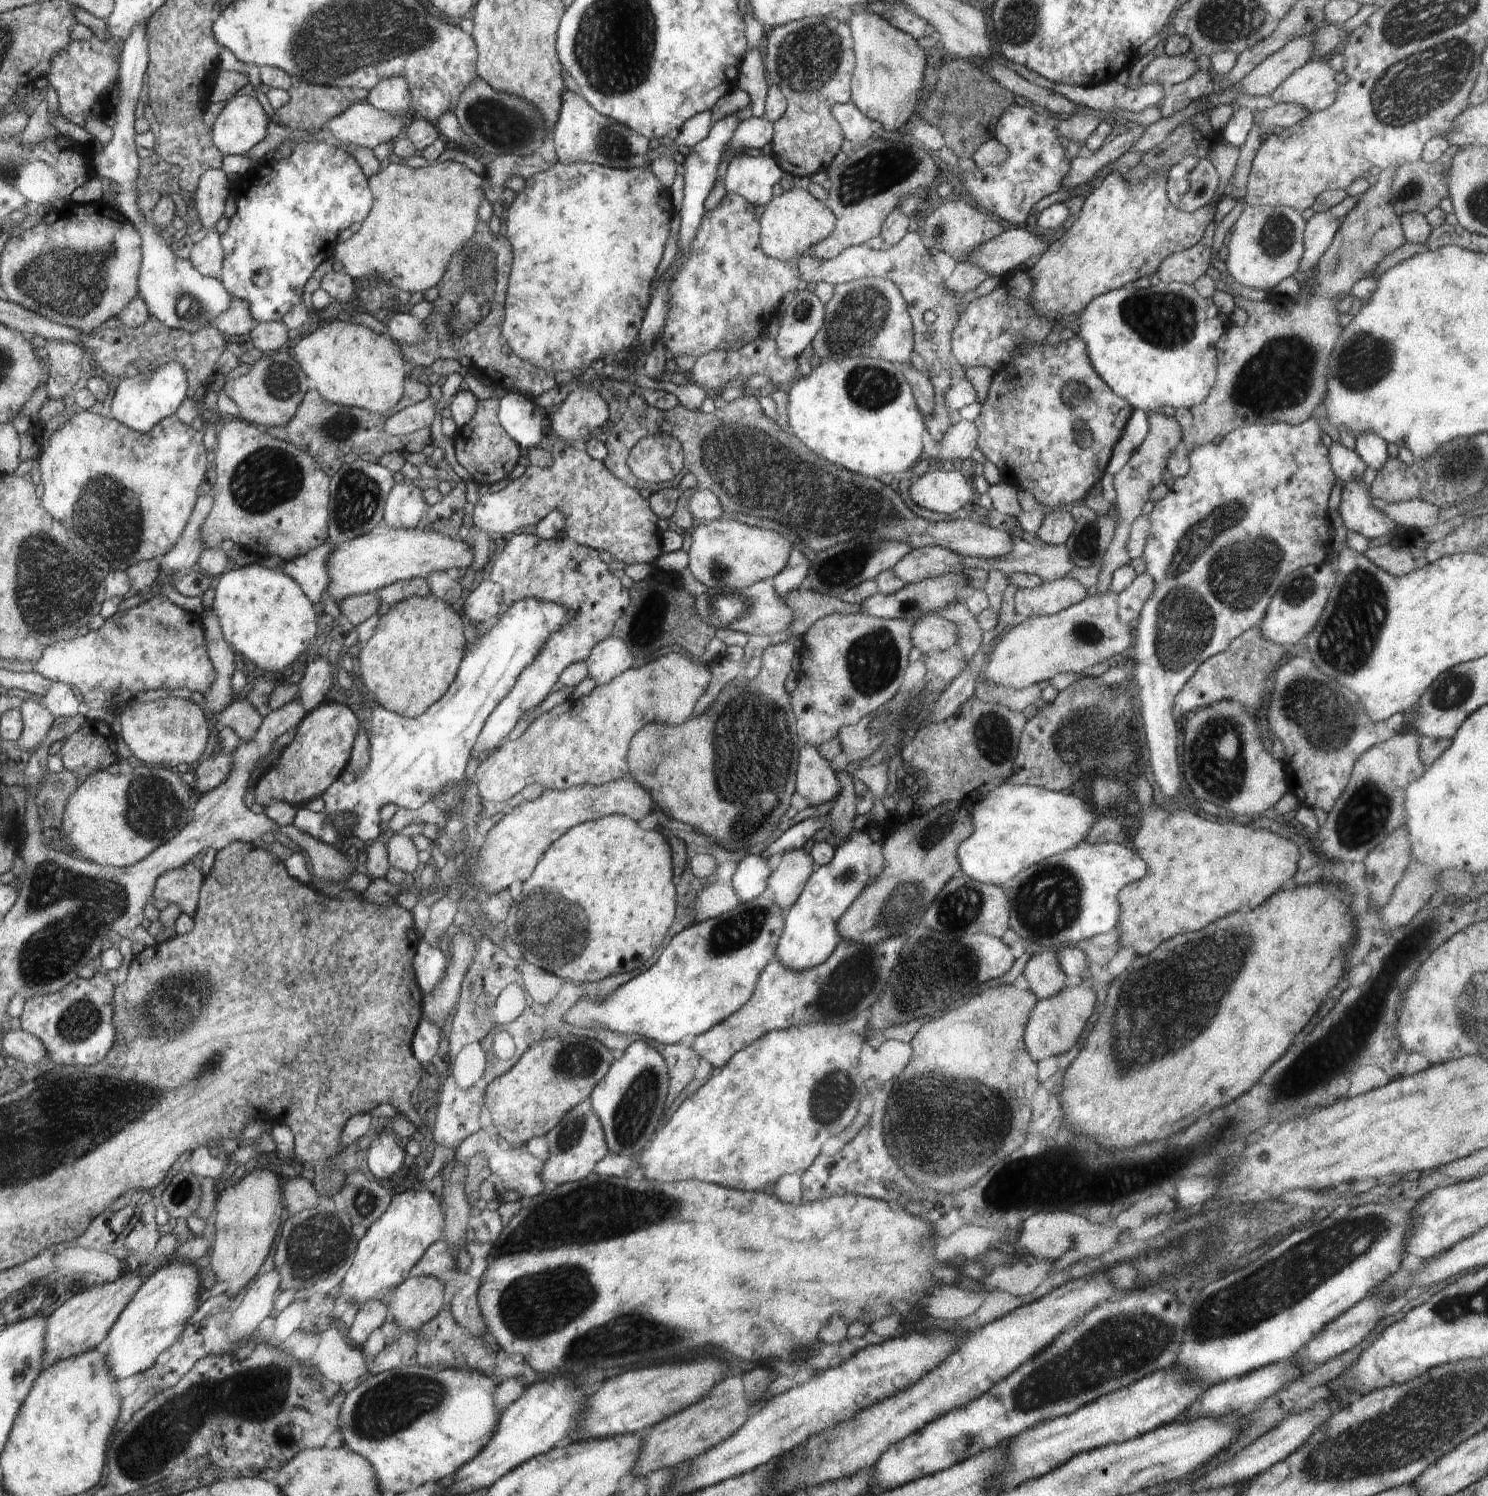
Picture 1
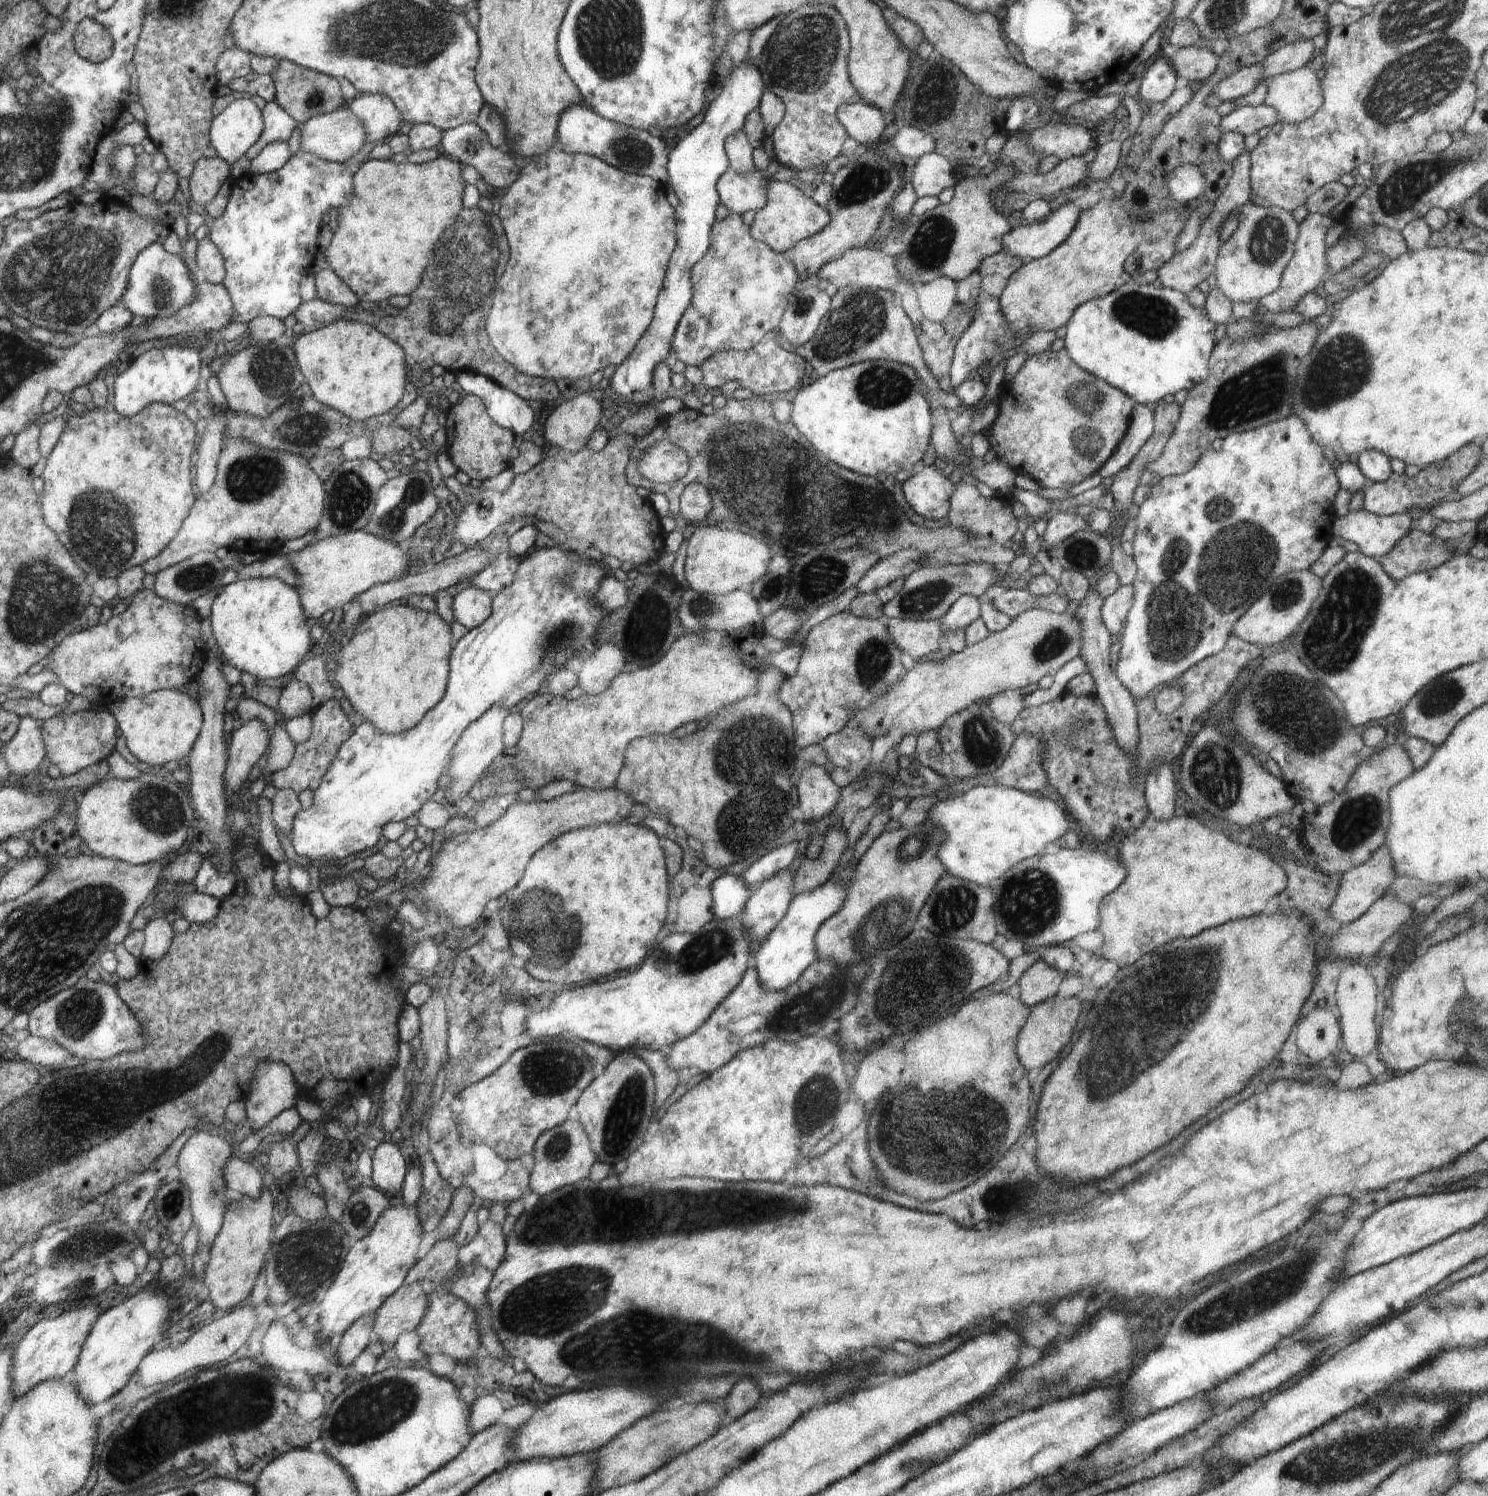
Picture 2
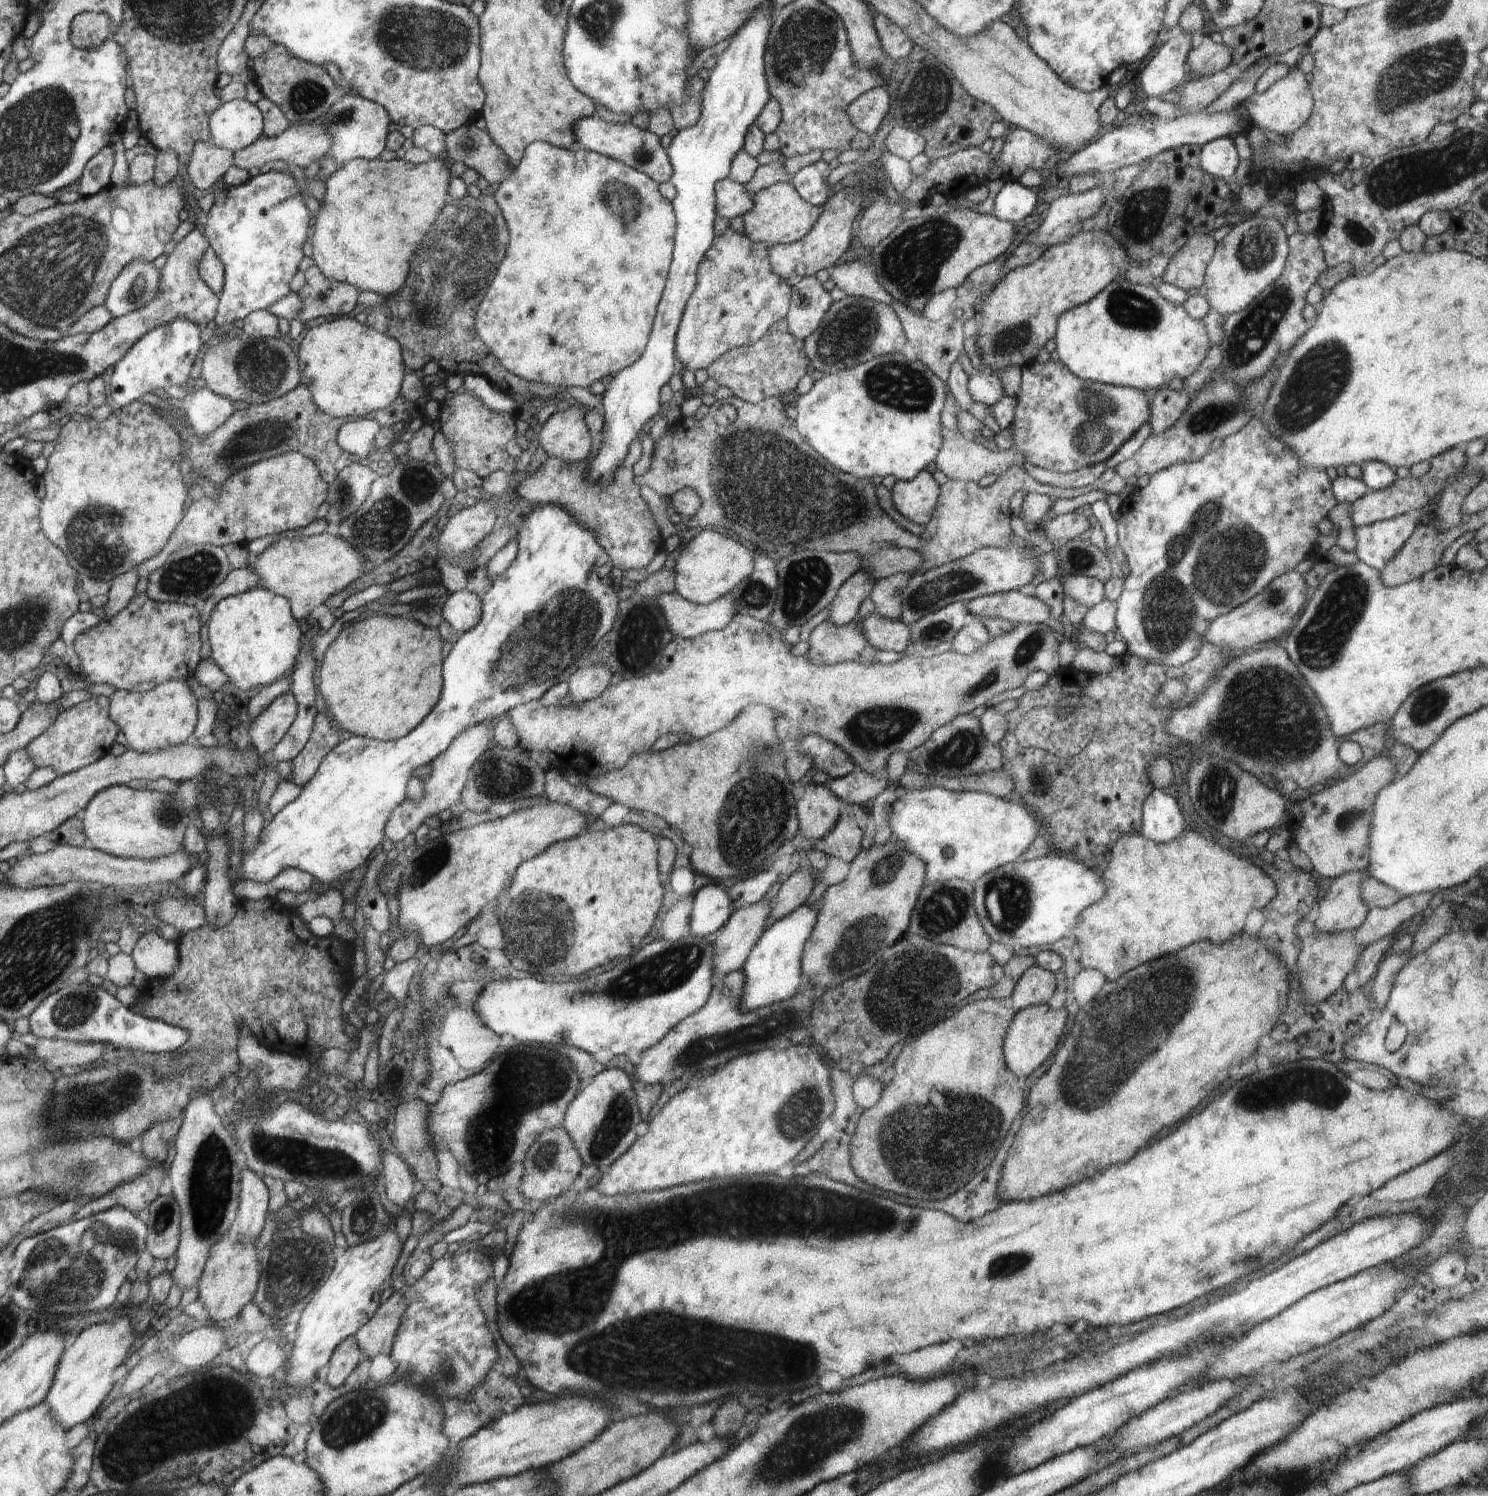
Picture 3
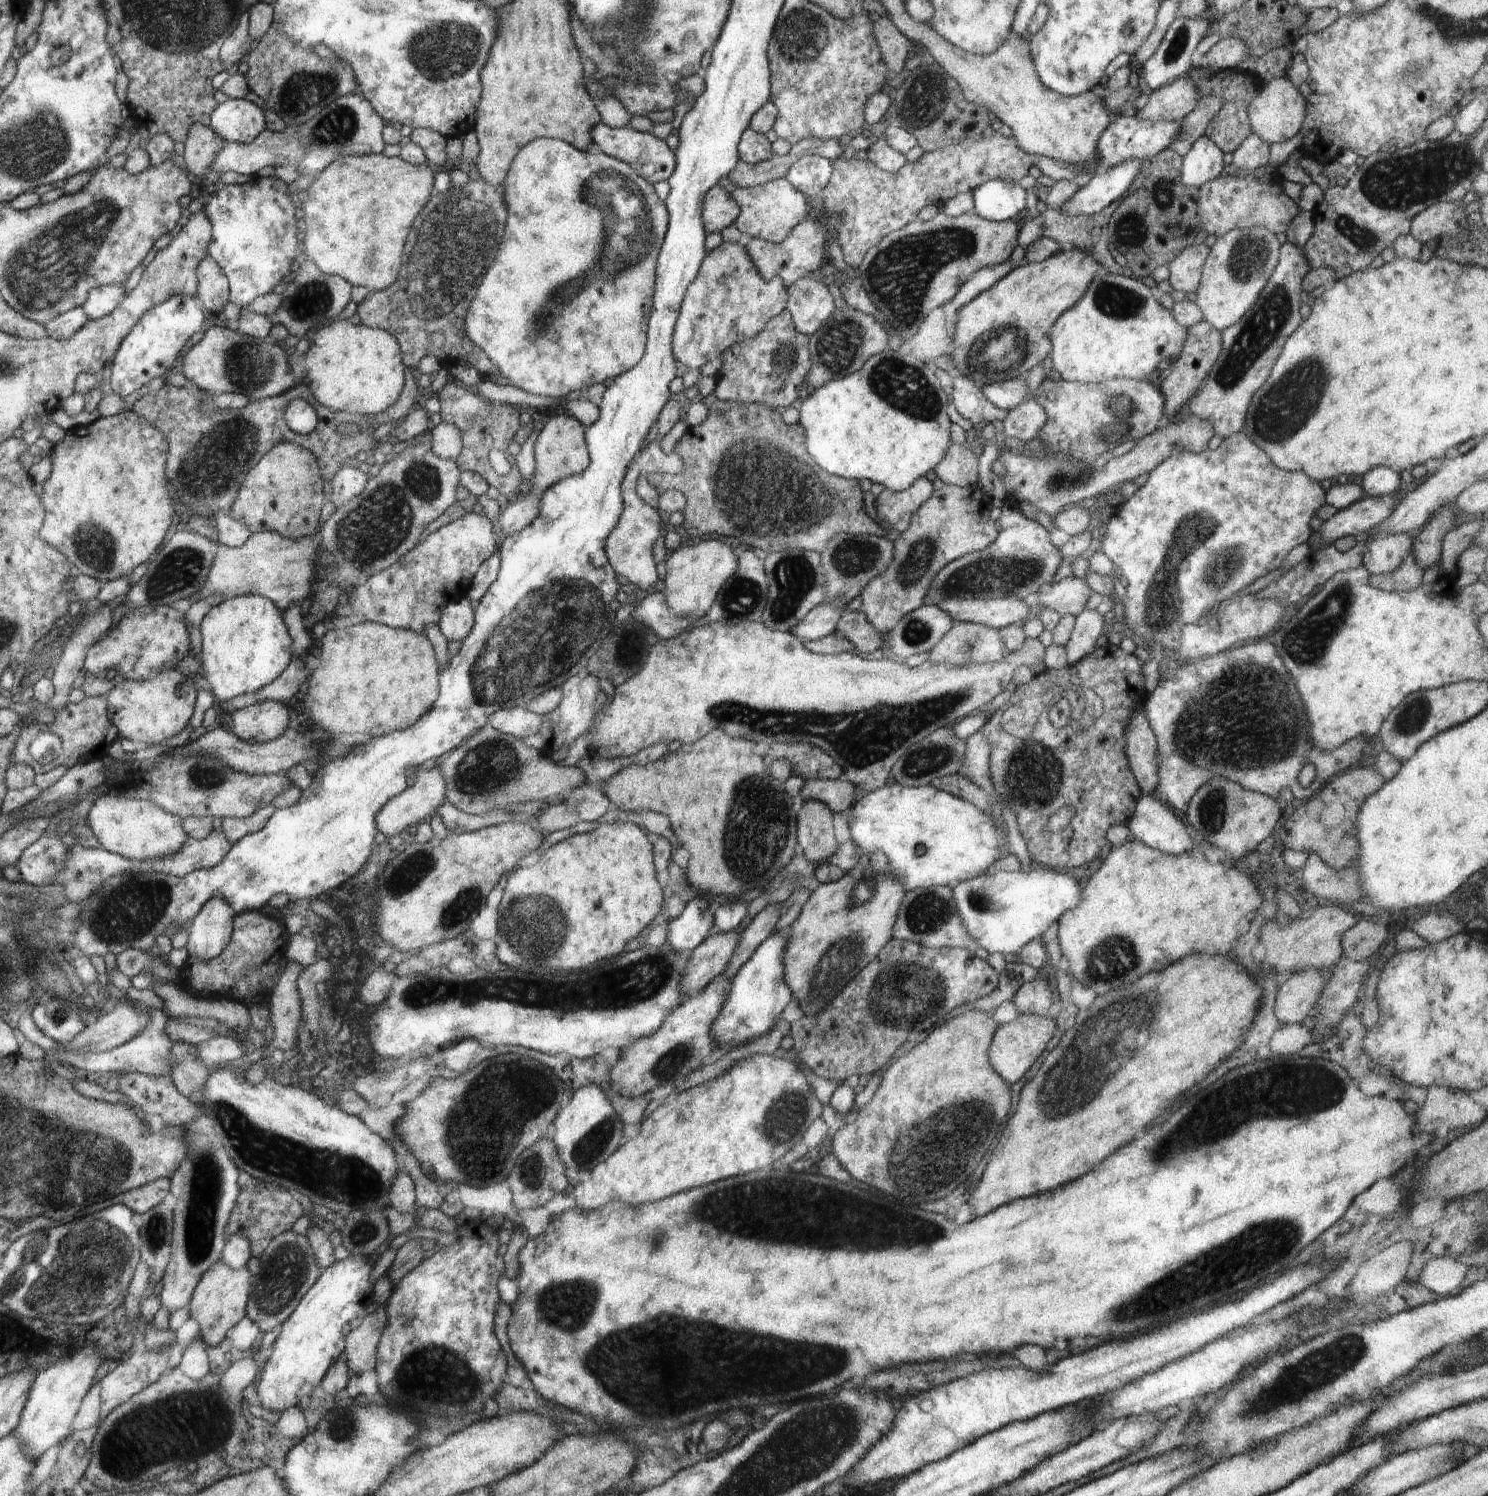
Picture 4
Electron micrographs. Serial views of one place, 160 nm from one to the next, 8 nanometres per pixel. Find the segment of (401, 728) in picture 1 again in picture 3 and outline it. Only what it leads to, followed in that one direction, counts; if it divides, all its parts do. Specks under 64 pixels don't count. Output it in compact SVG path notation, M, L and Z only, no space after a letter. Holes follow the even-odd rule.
M542 505L540 510L531 512L524 517L524 523L516 534L517 545L519 548L518 554L514 562L504 571L498 573L490 590L486 592L482 598L484 603L484 612L481 616L480 624L473 626L468 632L462 632L460 638L453 644L453 648L446 656L445 666L442 669L442 674L445 675L445 688L440 700L437 702L436 708L430 712L429 716L405 737L395 741L378 741L368 738L367 736L354 735L341 742L329 756L322 762L317 770L316 776L309 781L308 785L302 787L302 792L296 800L289 802L274 815L272 822L262 829L260 833L259 843L256 845L255 851L249 854L248 857L242 857L242 868L244 871L245 882L267 883L275 876L278 876L285 868L299 868L308 874L311 874L314 881L318 884L330 883L332 880L338 879L340 874L356 868L358 864L362 864L366 858L370 858L370 854L374 852L374 848L384 840L384 828L389 822L389 816L394 809L397 809L404 800L406 800L406 784L412 778L414 770L418 770L420 766L428 764L436 760L438 756L445 752L454 740L461 736L466 729L472 728L474 725L480 724L484 720L498 720L502 716L506 716L509 710L515 706L540 699L554 685L562 681L568 681L574 673L584 664L584 660L588 658L590 650L604 638L604 634L612 628L614 624L614 614L618 614L618 596L614 592L612 586L612 578L610 578L610 570L612 570L612 562L610 562L609 553L605 547L601 546L596 539L596 535L589 528L582 527L580 520L575 519L568 511L556 505Z

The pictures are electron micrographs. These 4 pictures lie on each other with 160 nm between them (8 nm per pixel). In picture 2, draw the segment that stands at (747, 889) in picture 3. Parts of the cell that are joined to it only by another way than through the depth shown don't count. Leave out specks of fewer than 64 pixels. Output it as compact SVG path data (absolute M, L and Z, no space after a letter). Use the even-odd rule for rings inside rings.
M786 842L778 848L774 848L766 857L754 862L741 876L742 880L748 884L749 889L754 889L764 880L780 874L786 870L797 857L799 842Z

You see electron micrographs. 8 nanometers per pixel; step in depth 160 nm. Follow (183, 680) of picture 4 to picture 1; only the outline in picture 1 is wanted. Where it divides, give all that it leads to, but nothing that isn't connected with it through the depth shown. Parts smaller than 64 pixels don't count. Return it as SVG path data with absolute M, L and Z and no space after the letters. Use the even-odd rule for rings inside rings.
M168 696L159 698L152 702L138 702L134 699L123 706L122 716L118 718L121 724L120 736L124 739L130 752L138 760L142 760L145 765L163 766L166 768L176 768L178 765L189 764L194 767L198 764L200 756L208 744L210 734L209 720L205 712L190 699L180 700L180 698Z

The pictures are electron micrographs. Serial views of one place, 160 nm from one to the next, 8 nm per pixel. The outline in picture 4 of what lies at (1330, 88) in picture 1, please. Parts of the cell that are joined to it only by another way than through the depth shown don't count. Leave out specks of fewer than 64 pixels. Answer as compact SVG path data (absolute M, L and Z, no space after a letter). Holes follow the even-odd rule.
M1284 74L1264 84L1256 98L1249 104L1247 111L1253 132L1271 145L1273 142L1282 142L1301 132L1307 115L1307 102L1298 91L1298 87Z

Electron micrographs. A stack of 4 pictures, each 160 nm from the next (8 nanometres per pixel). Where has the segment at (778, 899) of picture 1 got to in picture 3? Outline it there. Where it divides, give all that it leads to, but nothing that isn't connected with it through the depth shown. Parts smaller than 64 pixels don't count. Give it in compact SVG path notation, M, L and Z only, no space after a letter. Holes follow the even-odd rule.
M760 899L751 905L733 911L713 942L715 948L713 961L717 973L728 974L729 972L744 968L754 945L764 936L766 926L770 925L769 916L773 909L771 902L772 900L766 901L766 899Z

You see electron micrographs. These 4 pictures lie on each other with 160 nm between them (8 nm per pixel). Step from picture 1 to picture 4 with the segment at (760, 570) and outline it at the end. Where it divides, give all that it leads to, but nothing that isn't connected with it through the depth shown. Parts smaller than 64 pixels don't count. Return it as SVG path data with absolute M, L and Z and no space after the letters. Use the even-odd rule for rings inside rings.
M702 539L699 544L694 546L680 545L666 561L666 584L665 598L668 599L669 607L675 615L687 617L692 615L694 618L705 616L713 602L718 599L718 593L724 588L724 584L737 572L739 558L734 554L734 550L728 543L716 539Z

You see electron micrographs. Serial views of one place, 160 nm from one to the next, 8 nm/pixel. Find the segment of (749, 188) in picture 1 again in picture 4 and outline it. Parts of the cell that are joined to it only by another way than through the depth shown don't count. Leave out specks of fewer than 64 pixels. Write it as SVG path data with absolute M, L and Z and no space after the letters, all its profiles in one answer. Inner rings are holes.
M714 185L705 198L703 218L708 232L719 232L732 222L736 221L741 214L741 207L726 192L724 187Z

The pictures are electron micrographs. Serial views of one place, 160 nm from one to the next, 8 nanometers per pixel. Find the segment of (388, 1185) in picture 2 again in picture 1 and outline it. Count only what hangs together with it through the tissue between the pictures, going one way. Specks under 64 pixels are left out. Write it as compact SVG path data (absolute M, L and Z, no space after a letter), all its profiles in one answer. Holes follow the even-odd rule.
M387 1133L371 1134L371 1143L364 1158L366 1170L370 1170L374 1178L390 1178L409 1161L405 1149L396 1144L396 1140Z

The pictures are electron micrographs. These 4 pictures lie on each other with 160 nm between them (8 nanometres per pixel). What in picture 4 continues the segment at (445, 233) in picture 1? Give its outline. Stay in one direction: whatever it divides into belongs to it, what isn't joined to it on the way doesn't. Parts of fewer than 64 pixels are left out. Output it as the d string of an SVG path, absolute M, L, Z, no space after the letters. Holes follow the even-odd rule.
M383 154L348 155L332 161L312 182L307 189L308 196L302 201L302 244L308 258L319 268L322 266L320 269L324 274L338 275L354 283L354 286L366 286L374 291L390 290L389 286L398 282L397 278L402 278L402 258L406 258L404 242L410 242L408 230L410 226L414 230L414 222L418 222L418 214L422 214L420 210L430 206L432 178L434 172L428 168L428 163L414 165L400 157L386 157Z

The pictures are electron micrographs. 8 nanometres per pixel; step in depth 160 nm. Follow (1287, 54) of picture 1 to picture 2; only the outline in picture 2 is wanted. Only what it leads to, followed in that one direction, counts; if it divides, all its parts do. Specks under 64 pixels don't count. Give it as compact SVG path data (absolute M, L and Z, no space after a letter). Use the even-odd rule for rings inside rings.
M1262 63L1256 64L1256 66L1243 67L1241 70L1230 74L1228 78L1220 80L1212 94L1221 101L1236 101L1241 96L1254 92L1256 86L1264 80Z

